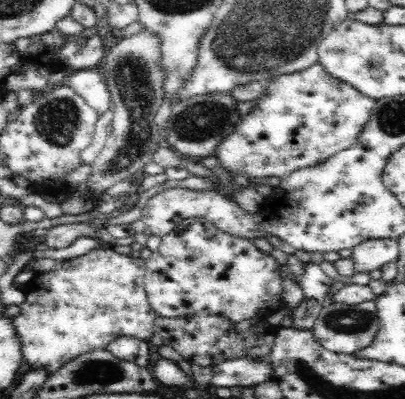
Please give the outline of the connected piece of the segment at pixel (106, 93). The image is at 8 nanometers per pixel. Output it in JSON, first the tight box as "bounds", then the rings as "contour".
{"bounds":[69,69,112,115],"contour":[[[93,69],[75,71],[69,77],[69,86],[77,92],[77,95],[83,96],[87,105],[98,111],[99,115],[109,109],[112,97],[106,81],[97,71],[93,71]]]}

